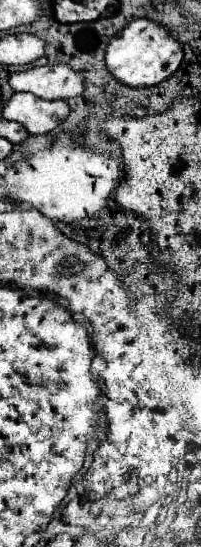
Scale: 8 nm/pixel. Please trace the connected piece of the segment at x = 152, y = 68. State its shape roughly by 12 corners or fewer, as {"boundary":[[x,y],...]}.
{"boundary":[[133,19],[107,47],[129,87],[171,77],[183,45],[165,25]]}

